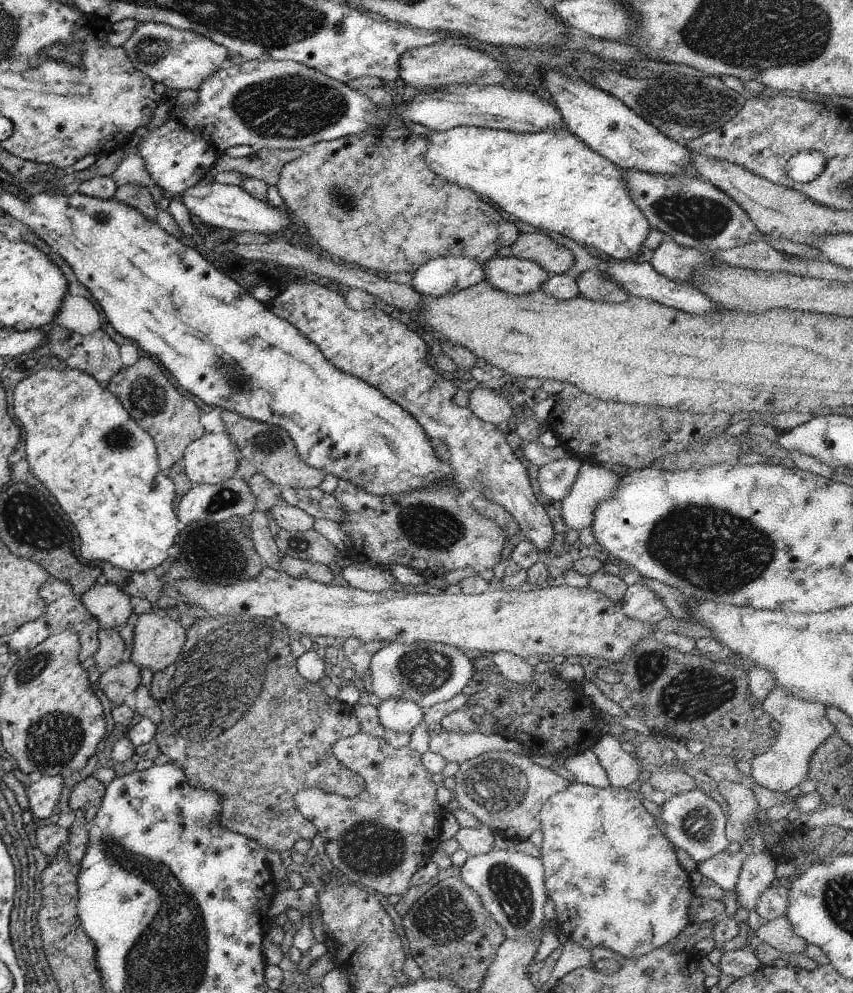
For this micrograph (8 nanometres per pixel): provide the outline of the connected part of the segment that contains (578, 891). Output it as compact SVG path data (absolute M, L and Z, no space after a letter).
M572 783L568 789L560 791L551 796L541 810L541 830L543 840L541 846L541 861L545 870L545 887L547 895L554 901L558 933L566 935L570 941L578 943L585 949L593 949L594 946L610 948L619 955L628 959L638 958L651 953L657 948L664 947L664 944L681 936L684 933L686 924L690 923L688 906L694 895L694 888L699 879L696 875L686 872L678 863L676 850L671 842L664 836L659 821L652 814L651 810L644 808L644 804L636 797L635 790L624 787L613 787L608 785L606 788L595 787L584 783Z

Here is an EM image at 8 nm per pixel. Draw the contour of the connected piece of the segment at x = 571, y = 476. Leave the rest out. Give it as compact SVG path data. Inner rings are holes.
M560 459L539 468L538 484L547 498L565 499L574 486L581 463L578 459Z

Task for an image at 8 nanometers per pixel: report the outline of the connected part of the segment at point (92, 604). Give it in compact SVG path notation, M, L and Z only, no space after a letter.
M94 584L80 596L83 605L93 614L104 629L124 626L132 615L131 596L120 590L117 585Z

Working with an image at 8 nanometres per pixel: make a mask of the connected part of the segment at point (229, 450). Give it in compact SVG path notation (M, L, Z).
M206 433L184 451L184 470L193 484L215 485L238 470L235 441L224 433Z

